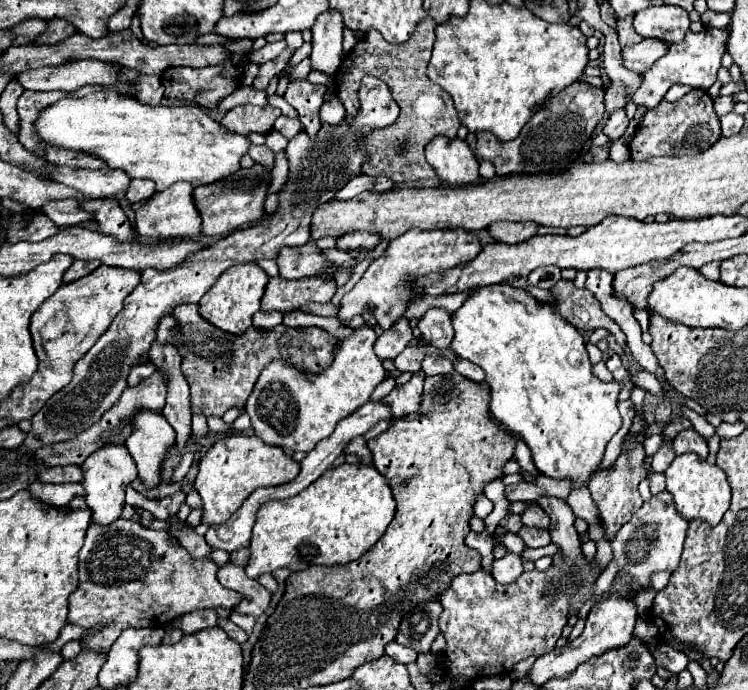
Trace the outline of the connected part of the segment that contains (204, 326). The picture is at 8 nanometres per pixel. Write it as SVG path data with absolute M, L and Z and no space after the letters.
M180 305L174 309L172 313L178 321L180 321L180 335L176 335L176 347L178 353L182 355L182 373L190 385L190 401L192 401L192 413L196 415L216 415L222 417L228 409L244 409L246 399L250 397L254 383L260 375L260 371L272 363L274 359L286 359L288 363L292 363L294 369L304 371L308 375L318 375L322 373L330 363L332 363L332 349L336 345L336 337L332 337L328 331L320 329L320 327L302 327L302 329L294 329L294 327L286 327L286 325L278 325L270 331L264 329L256 329L250 327L244 335L232 335L226 331L220 331L218 327L214 327L212 323L208 323L202 315L200 315L200 307L198 305Z

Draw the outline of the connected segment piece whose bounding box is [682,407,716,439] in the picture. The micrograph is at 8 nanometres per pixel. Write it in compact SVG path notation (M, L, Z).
M682 407L682 415L684 417L688 417L694 425L694 429L700 433L700 435L704 435L704 439L710 439L714 433L716 433L716 429L702 417L702 415L698 415L698 413L694 413L694 411L690 411L688 407Z

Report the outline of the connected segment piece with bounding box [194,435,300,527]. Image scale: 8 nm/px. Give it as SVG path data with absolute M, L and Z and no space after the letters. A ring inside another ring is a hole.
M232 435L230 439L222 439L218 441L202 459L200 459L200 471L198 477L194 481L196 491L202 497L202 523L208 527L216 527L222 525L224 521L228 521L232 517L232 513L242 505L242 501L258 487L272 487L272 485L282 485L292 481L298 473L300 473L300 465L296 461L292 461L280 447L268 447L262 439L258 437L240 437L240 435Z

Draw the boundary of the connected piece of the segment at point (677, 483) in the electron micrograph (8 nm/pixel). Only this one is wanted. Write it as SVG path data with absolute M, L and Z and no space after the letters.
M686 453L686 455L678 455L664 475L666 475L666 491L674 495L676 511L680 517L688 521L700 519L710 527L722 521L726 509L730 507L730 485L726 473L720 467L710 465L708 461L700 461L692 453Z

